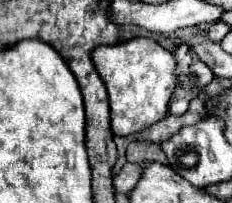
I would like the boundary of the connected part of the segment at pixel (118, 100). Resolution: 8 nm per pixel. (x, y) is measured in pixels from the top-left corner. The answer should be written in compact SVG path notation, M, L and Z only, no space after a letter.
M133 38L111 46L97 46L91 60L105 82L111 108L111 130L115 136L137 134L153 126L167 114L169 98L175 90L175 58L153 38Z

